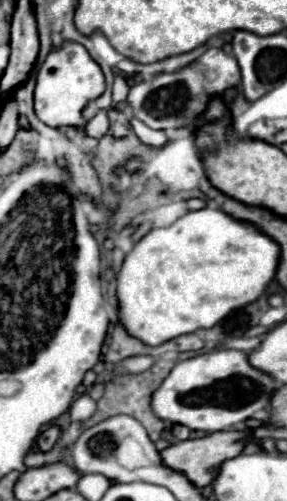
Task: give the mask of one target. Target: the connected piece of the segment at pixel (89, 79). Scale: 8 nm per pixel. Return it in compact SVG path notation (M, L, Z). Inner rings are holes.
M63 42L59 48L53 48L47 54L47 60L41 64L37 72L35 86L35 114L47 126L63 128L73 126L77 134L85 134L87 120L83 118L83 108L97 100L105 92L105 76L99 64L89 56L87 48L79 42Z

